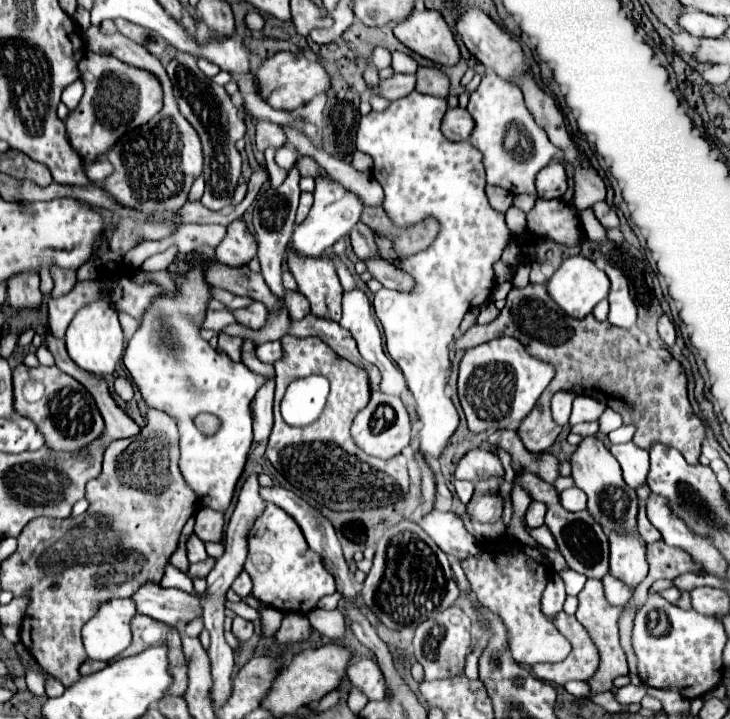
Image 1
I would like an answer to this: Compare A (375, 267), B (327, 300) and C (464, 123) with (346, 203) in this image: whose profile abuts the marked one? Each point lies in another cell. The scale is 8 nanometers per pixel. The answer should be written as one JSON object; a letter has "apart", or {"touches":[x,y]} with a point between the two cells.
{"A":"apart","B":{"touches":[308,255]},"C":"apart"}

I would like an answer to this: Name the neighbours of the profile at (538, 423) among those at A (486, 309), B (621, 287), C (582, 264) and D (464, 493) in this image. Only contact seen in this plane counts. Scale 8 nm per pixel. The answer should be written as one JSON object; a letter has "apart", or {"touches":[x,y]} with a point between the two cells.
{"A":{"touches":[490,321]},"B":{"touches":[616,325]},"C":{"touches":[562,307]},"D":"apart"}

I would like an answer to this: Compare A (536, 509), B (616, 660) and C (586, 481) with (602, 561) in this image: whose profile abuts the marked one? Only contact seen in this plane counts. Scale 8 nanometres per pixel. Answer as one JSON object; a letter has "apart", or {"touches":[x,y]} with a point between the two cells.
{"A":{"touches":[545,505]},"B":{"touches":[594,577]},"C":{"touches":[596,519]}}

